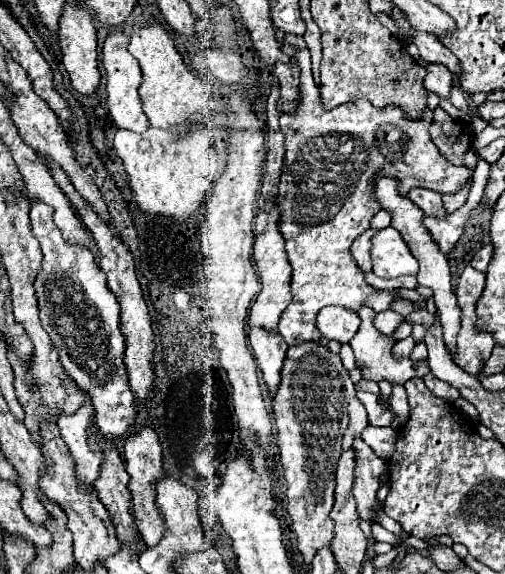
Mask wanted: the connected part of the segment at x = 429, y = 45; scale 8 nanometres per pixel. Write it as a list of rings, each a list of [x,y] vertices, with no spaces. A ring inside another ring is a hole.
[[[412,31],[412,37],[408,39],[408,43],[414,43],[418,47],[422,59],[444,65],[454,75],[454,79],[460,79],[462,67],[460,67],[458,59],[452,55],[452,51],[446,51],[446,47],[442,47],[442,43],[438,43],[438,39],[434,35],[430,35],[430,33],[422,35],[420,31]]]

